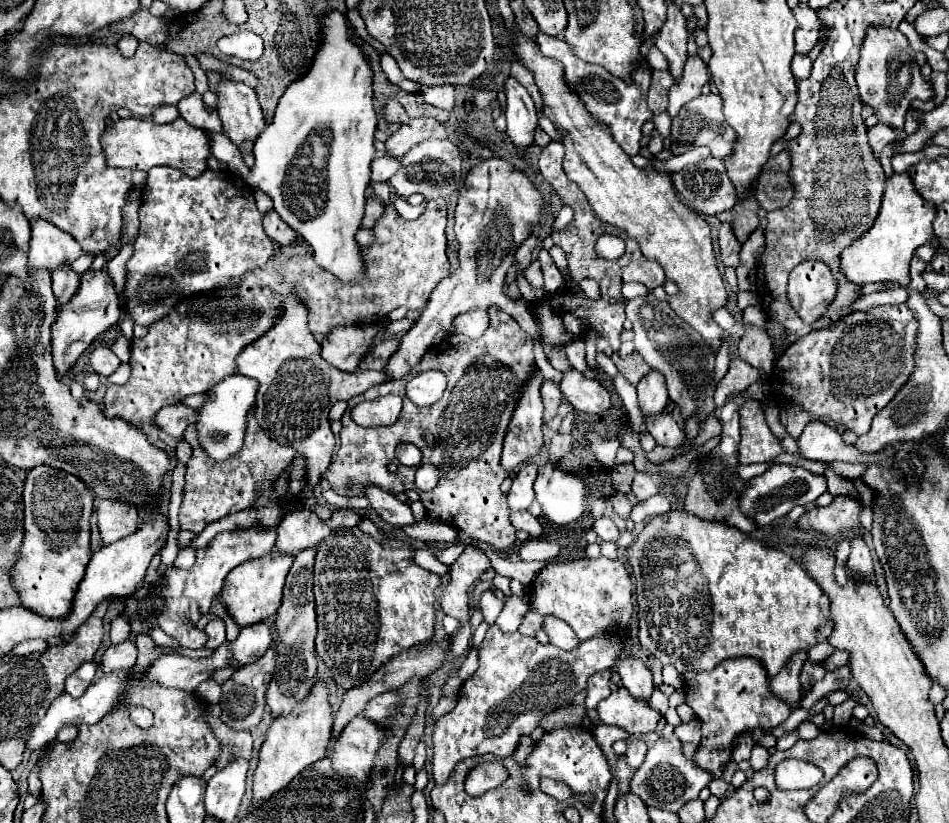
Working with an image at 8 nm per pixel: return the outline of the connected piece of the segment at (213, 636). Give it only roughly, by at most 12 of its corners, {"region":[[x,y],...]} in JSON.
{"region":[[213,619],[203,629],[207,649],[215,649],[225,641],[223,619]]}

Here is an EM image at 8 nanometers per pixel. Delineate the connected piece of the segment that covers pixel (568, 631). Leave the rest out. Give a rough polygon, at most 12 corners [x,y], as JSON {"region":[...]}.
{"region":[[545,619],[545,633],[563,651],[581,645],[573,629],[561,619]]}

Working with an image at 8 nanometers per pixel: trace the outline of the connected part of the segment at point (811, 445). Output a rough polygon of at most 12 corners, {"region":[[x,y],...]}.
{"region":[[809,423],[797,439],[799,455],[821,461],[878,463],[895,446],[862,454],[825,423]]}

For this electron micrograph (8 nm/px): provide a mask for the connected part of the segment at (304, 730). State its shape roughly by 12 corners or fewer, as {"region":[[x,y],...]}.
{"region":[[315,683],[271,723],[253,775],[253,807],[325,757],[333,717]]}

